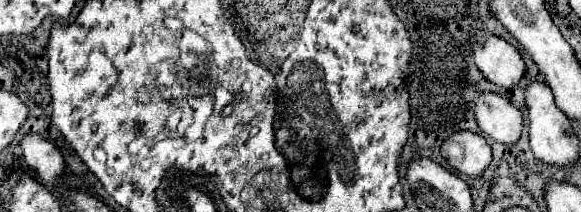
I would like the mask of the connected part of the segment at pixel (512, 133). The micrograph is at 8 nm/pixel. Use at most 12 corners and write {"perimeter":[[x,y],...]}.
{"perimeter":[[481,91],[473,111],[485,137],[515,143],[521,111],[505,97]]}

